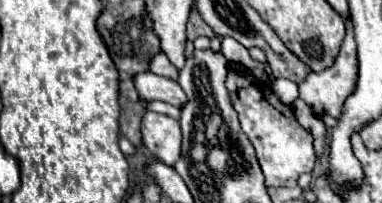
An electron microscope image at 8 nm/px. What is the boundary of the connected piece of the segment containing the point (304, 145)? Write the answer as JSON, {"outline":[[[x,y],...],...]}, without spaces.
{"outline":[[[230,65],[226,75],[226,89],[230,93],[234,111],[238,113],[242,131],[256,149],[266,187],[296,187],[298,177],[302,173],[310,173],[316,161],[312,135],[298,123],[292,107],[288,103],[282,103],[272,87],[260,81],[256,75]]]}

